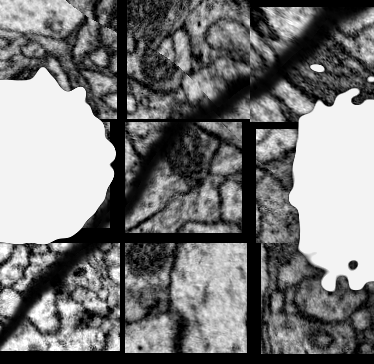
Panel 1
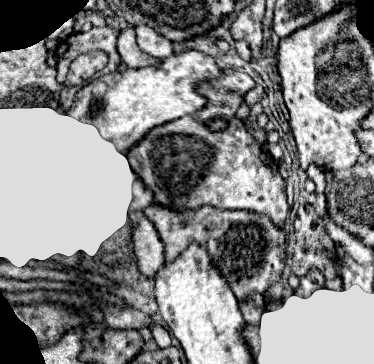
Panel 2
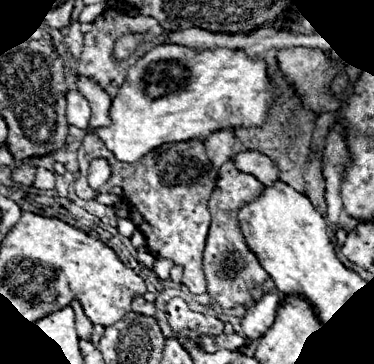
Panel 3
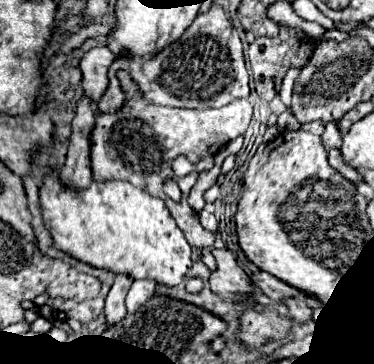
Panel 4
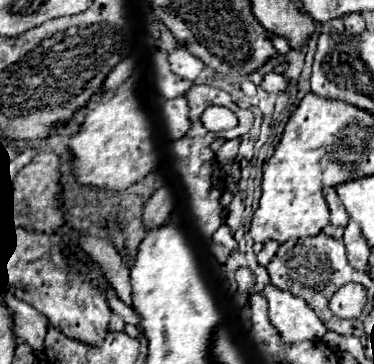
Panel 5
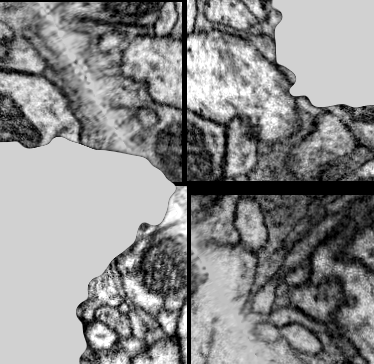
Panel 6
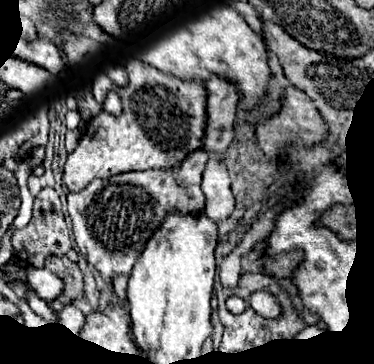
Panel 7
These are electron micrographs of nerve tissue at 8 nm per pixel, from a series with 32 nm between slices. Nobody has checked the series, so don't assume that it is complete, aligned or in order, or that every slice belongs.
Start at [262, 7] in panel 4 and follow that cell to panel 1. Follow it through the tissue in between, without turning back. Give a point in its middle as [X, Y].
[91, 302]

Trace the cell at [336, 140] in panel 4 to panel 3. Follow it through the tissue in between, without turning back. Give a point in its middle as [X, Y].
[84, 326]

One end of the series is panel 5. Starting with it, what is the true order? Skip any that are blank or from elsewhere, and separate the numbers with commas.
5, 3, 1, 2, 6, 7, 4

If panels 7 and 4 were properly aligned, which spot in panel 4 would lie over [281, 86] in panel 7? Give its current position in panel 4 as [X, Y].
[24, 172]

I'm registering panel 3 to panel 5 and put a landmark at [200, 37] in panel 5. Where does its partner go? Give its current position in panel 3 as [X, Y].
[52, 103]

